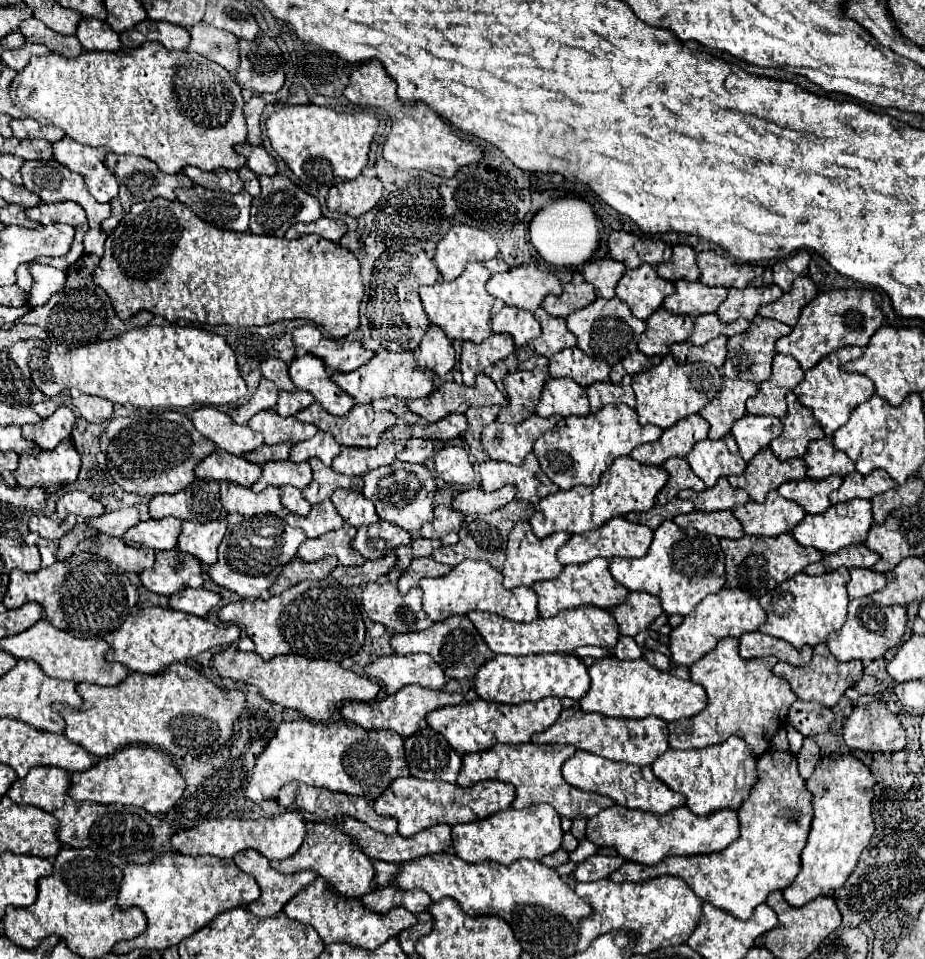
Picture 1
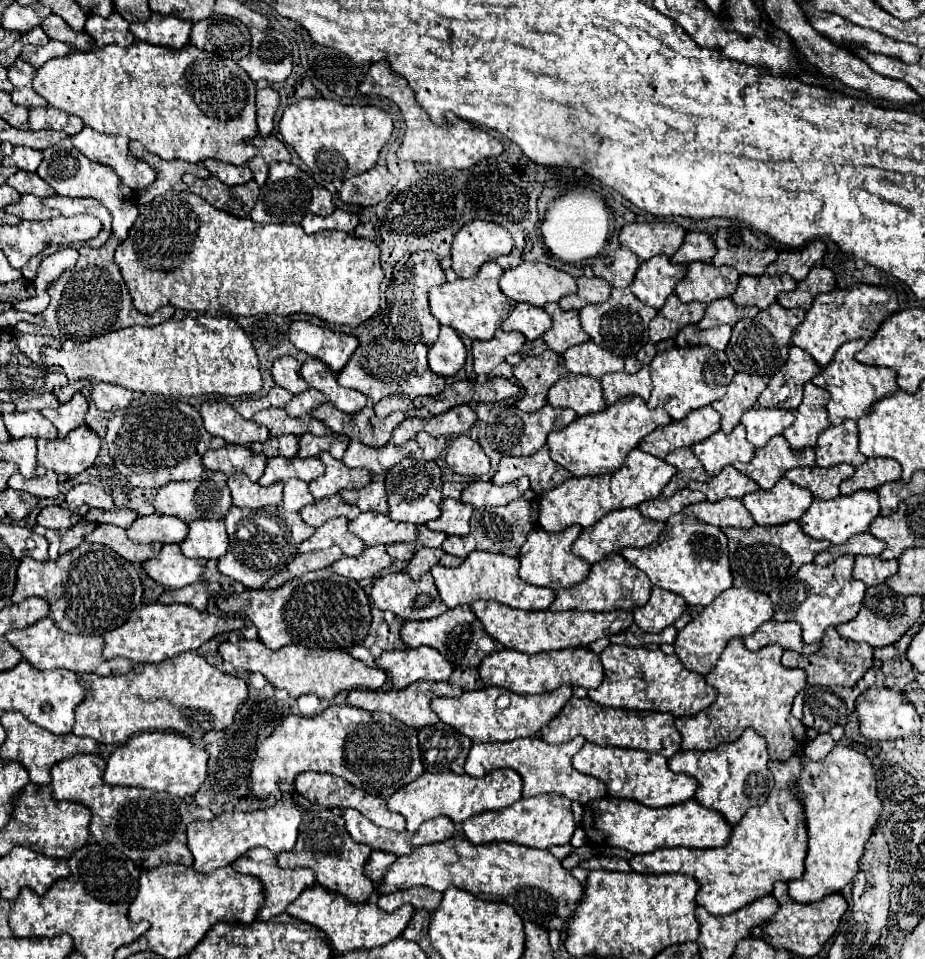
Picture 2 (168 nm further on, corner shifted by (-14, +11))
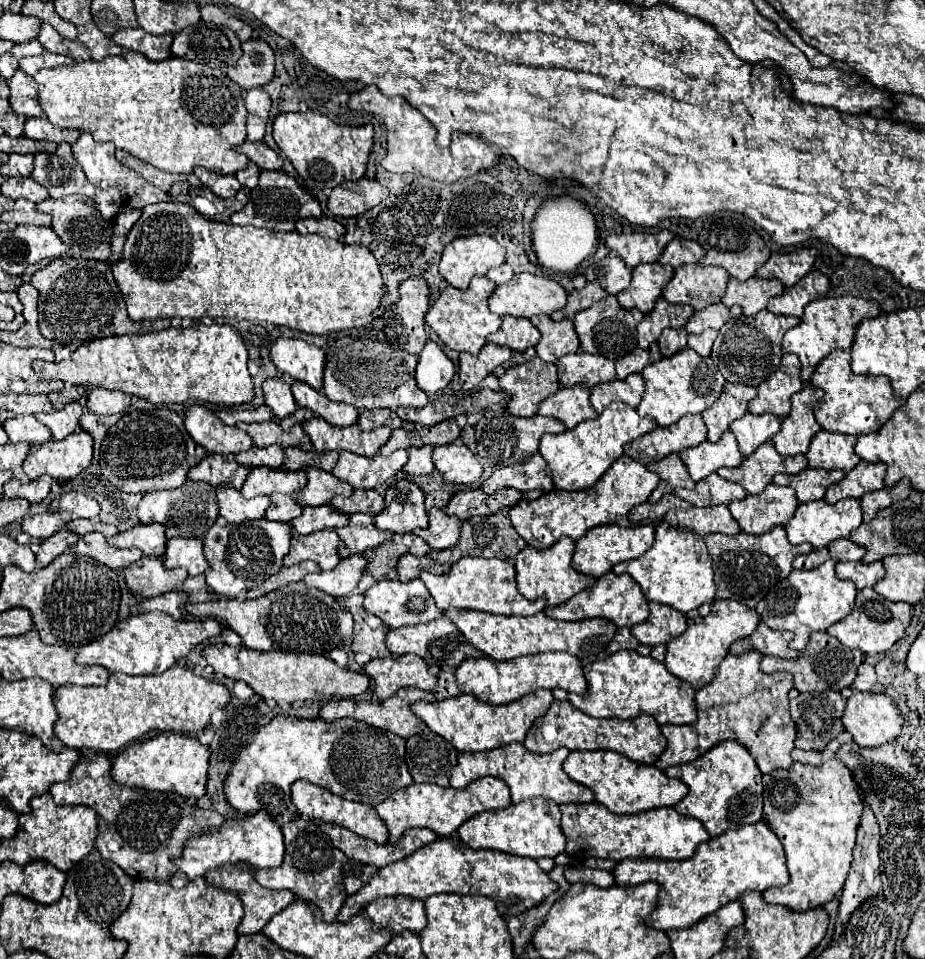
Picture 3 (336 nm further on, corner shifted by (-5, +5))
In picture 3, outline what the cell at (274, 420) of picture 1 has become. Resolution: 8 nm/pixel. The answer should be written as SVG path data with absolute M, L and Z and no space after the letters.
M273 420L269 422L255 422L255 424L241 424L241 428L251 434L255 446L271 446L271 444L279 444L283 448L287 446L301 446L301 440L293 434L293 432L285 432L281 430L281 426Z

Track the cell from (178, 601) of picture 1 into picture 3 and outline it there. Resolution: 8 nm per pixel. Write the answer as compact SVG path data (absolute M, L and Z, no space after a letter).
M167 592L163 596L155 596L155 598L147 598L139 602L139 608L143 612L151 612L151 610L161 610L167 612L171 618L181 620L183 618L183 606L187 602L187 594L185 592Z

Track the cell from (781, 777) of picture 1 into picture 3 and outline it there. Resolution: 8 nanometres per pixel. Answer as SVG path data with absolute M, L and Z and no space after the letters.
M763 820L755 824L743 824L737 830L725 830L723 836L701 844L687 860L631 858L621 860L613 874L615 884L619 886L637 886L649 880L661 884L659 906L647 918L657 930L689 928L705 916L715 914L725 904L739 900L739 896L747 890L765 892L773 886L783 886L789 882L783 844Z

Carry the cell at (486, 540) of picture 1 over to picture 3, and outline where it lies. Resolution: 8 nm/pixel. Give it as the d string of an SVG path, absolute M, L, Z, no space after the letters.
M509 508L499 510L489 516L475 516L463 522L459 544L445 550L431 550L431 558L439 564L455 564L463 556L481 556L481 558L499 558L499 560L515 560L515 556L527 546L527 542L517 534L517 530L509 522Z

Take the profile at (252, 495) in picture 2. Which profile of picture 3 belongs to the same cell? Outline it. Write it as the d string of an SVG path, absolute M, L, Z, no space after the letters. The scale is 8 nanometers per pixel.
M221 486L217 490L217 498L219 498L219 514L231 524L263 518L267 508L271 506L269 496L259 494L255 498L245 498L239 490L231 486Z

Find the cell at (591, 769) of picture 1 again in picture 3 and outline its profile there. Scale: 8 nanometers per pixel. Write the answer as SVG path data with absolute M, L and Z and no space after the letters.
M607 750L571 752L567 760L563 762L563 770L575 782L589 786L595 792L595 800L617 814L635 814L635 812L645 812L651 808L675 806L687 794L685 782L677 778L669 778L657 766L633 762L631 758L619 752L607 752Z

